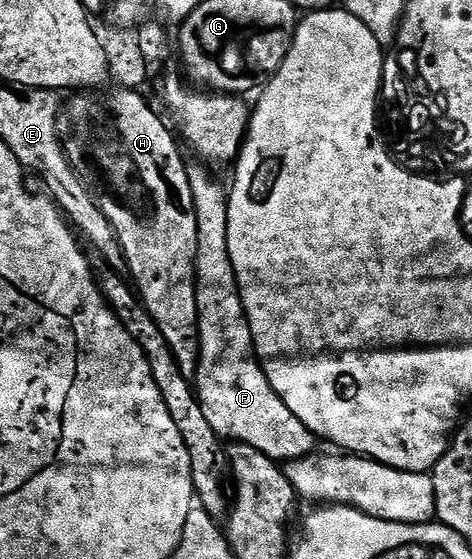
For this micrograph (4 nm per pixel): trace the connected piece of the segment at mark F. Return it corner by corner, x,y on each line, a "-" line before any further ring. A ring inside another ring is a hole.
200,163
188,167
190,193
194,195
194,211
198,215
196,302
200,312
200,362
194,378
196,398
200,400
202,415
206,415
210,427
222,439
246,443
277,463
309,457
317,452
318,438
282,403
256,357
250,323
242,307
234,263
230,259
228,189
220,186
211,172
211,168

